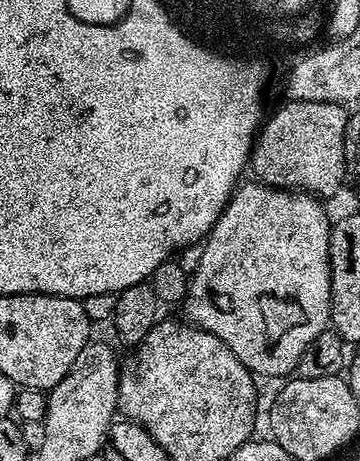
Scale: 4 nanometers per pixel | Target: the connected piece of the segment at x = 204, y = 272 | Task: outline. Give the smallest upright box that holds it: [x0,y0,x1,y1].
[183,180,331,376]

